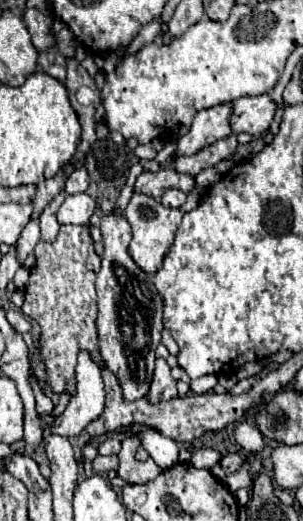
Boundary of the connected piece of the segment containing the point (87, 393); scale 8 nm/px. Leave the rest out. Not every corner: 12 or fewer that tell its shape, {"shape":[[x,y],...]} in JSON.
{"shape":[[79,352],[75,394],[53,432],[79,436],[103,414],[101,366]]}

